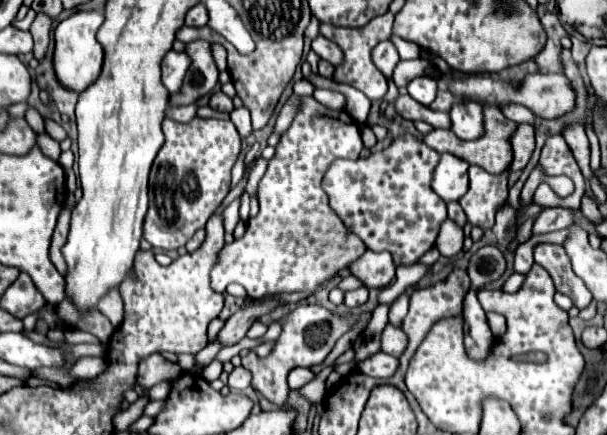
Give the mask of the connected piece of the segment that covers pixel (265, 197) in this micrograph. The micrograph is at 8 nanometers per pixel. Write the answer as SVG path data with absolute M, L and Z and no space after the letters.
M303 98L301 110L297 112L289 130L277 144L275 156L269 160L269 168L259 182L259 214L247 220L247 230L241 238L235 238L231 244L225 244L217 254L217 264L213 264L211 270L211 288L221 294L229 284L241 284L247 290L247 296L253 300L259 300L267 294L315 292L327 278L333 278L353 260L357 260L367 248L353 232L349 234L337 214L329 208L327 194L321 190L321 180L333 160L357 160L361 148L363 142L359 126L347 112L329 110L315 98Z

